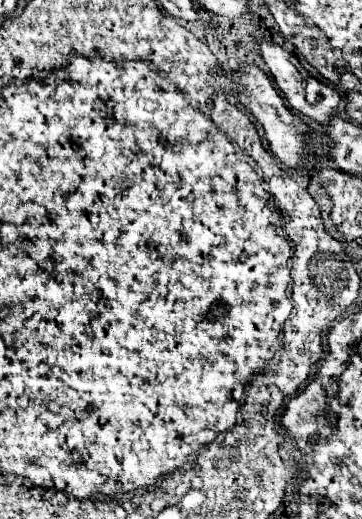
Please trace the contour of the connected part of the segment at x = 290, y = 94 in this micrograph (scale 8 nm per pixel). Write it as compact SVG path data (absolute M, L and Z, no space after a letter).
M258 40L258 46L260 46L260 56L264 58L264 62L266 62L270 74L274 76L276 86L282 90L282 94L284 94L286 100L288 100L288 104L290 104L296 112L308 116L310 120L314 120L314 122L318 122L318 124L328 124L328 122L332 120L332 116L338 112L338 104L340 104L340 100L342 100L340 94L338 94L334 88L330 88L330 86L326 86L324 82L320 82L318 78L310 76L310 74L302 68L302 64L298 62L298 58L292 56L292 54L288 54L288 52L286 52L284 48L280 48L278 44Z

